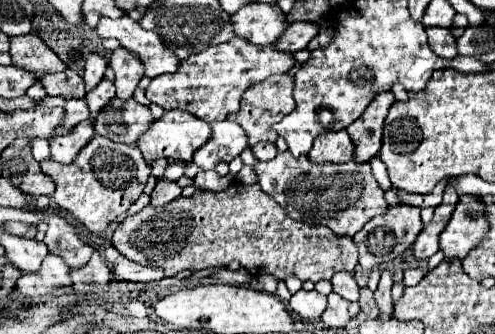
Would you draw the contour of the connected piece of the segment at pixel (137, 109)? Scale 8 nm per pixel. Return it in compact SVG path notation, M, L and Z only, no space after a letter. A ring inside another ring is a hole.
M129 99L121 111L105 107L95 119L95 133L109 137L115 143L135 145L153 121L155 119L149 107L139 105L135 99Z

